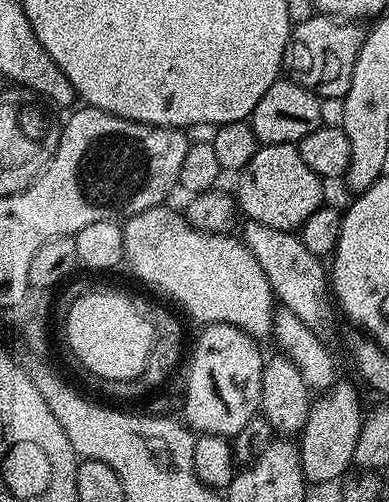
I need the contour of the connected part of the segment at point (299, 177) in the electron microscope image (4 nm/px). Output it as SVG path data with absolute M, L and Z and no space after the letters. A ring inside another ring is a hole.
M267 143L259 146L257 153L248 161L248 165L237 176L238 191L236 190L236 203L246 214L245 218L252 223L259 223L268 229L297 232L316 213L318 207L323 206L322 187L324 181L308 165L304 165L304 157L300 157L297 146L293 143Z

